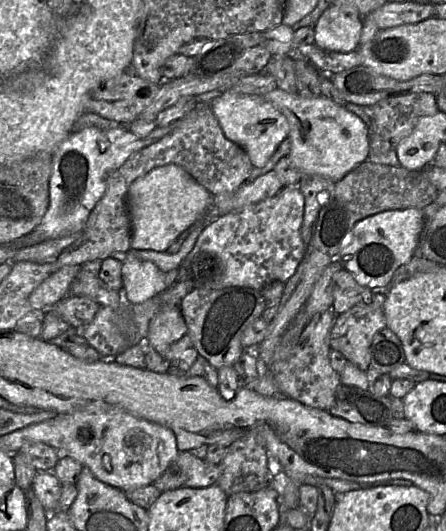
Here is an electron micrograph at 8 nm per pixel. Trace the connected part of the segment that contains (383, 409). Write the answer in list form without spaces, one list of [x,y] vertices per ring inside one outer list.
[[[345,385],[338,387],[334,402],[327,411],[351,423],[382,428],[388,428],[394,419],[389,395],[376,396],[368,390]]]

